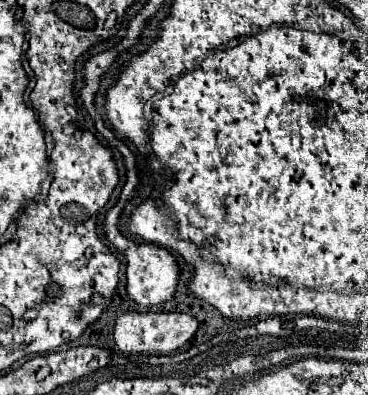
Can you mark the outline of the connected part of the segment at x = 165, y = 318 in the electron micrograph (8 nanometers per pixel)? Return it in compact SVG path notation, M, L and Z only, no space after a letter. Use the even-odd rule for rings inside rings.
M127 312L117 318L113 340L123 354L170 354L197 332L197 320L176 312Z

